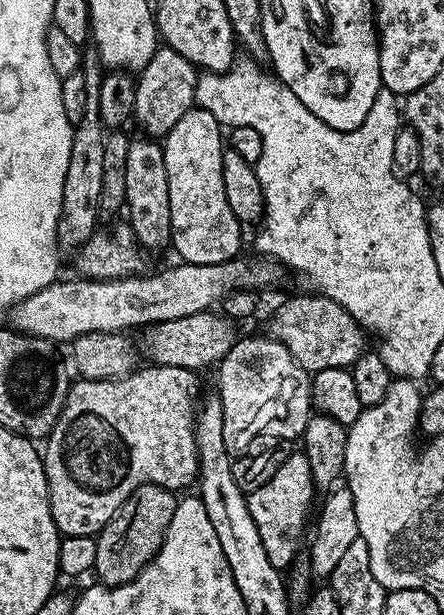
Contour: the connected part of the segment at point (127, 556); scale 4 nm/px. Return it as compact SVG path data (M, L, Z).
M157 483L140 485L128 497L128 501L124 501L122 508L96 536L98 544L93 574L101 586L119 587L130 583L158 556L177 504L175 492L169 487L159 487Z

